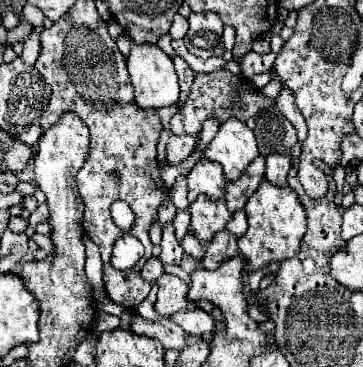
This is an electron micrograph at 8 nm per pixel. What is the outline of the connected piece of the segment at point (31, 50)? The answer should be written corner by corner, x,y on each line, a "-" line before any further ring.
34,30
34,32
28,36
28,40
24,42
24,50
22,50
22,56
20,56
20,58
24,60
24,64
32,66
38,56
40,56
40,32

